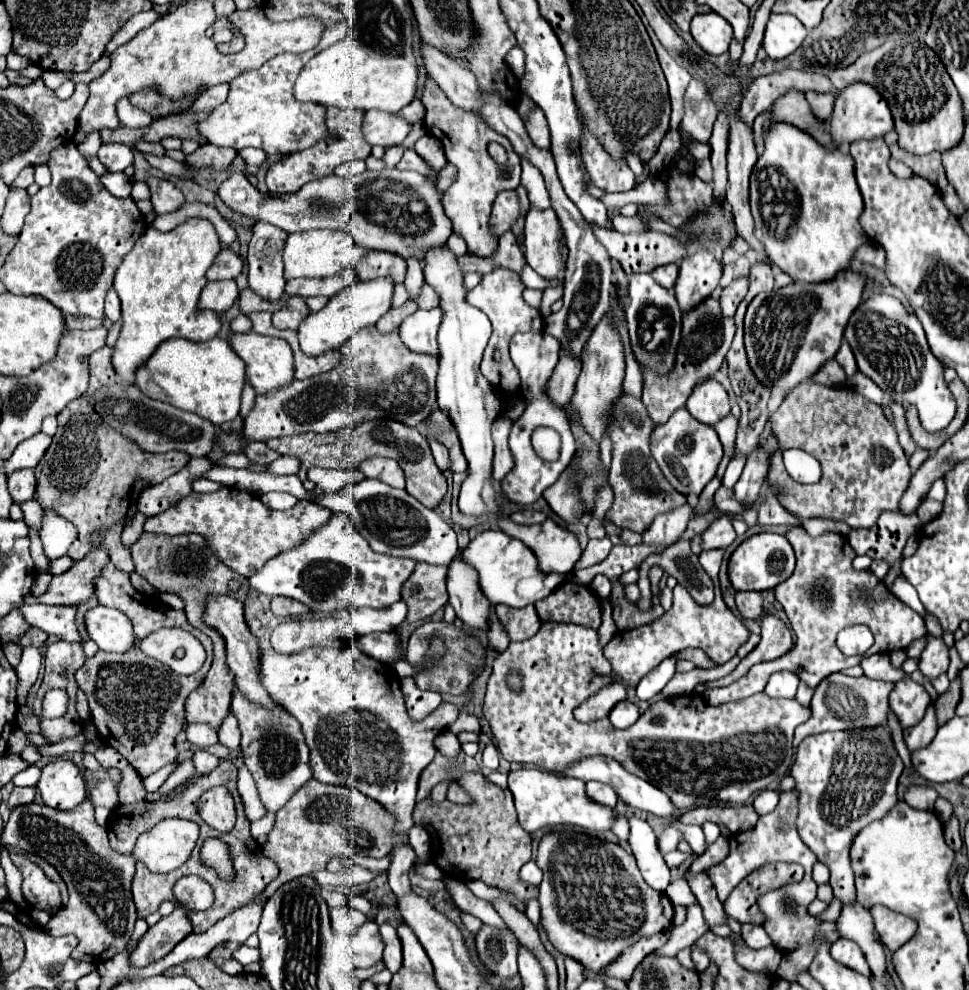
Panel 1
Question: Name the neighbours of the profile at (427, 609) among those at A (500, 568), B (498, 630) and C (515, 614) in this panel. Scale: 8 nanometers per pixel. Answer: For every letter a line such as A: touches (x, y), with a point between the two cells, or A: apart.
A: apart
B: apart
C: apart

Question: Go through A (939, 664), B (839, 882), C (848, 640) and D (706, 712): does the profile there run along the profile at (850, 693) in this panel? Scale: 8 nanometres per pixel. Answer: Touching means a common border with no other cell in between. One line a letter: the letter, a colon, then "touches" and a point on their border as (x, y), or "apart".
A: apart
B: touches (839, 730)
C: apart
D: touches (798, 725)

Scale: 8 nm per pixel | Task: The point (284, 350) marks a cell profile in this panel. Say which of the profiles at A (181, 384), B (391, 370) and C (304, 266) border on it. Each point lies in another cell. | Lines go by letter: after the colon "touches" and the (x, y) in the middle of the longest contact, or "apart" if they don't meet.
A: touches (239, 357)
B: touches (275, 388)
C: apart

